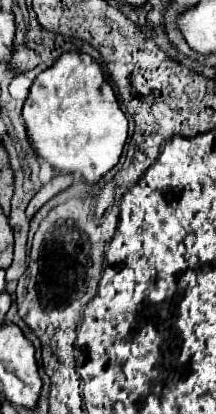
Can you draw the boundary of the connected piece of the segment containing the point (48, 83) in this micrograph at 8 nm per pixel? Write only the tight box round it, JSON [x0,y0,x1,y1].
[23,52,127,184]

